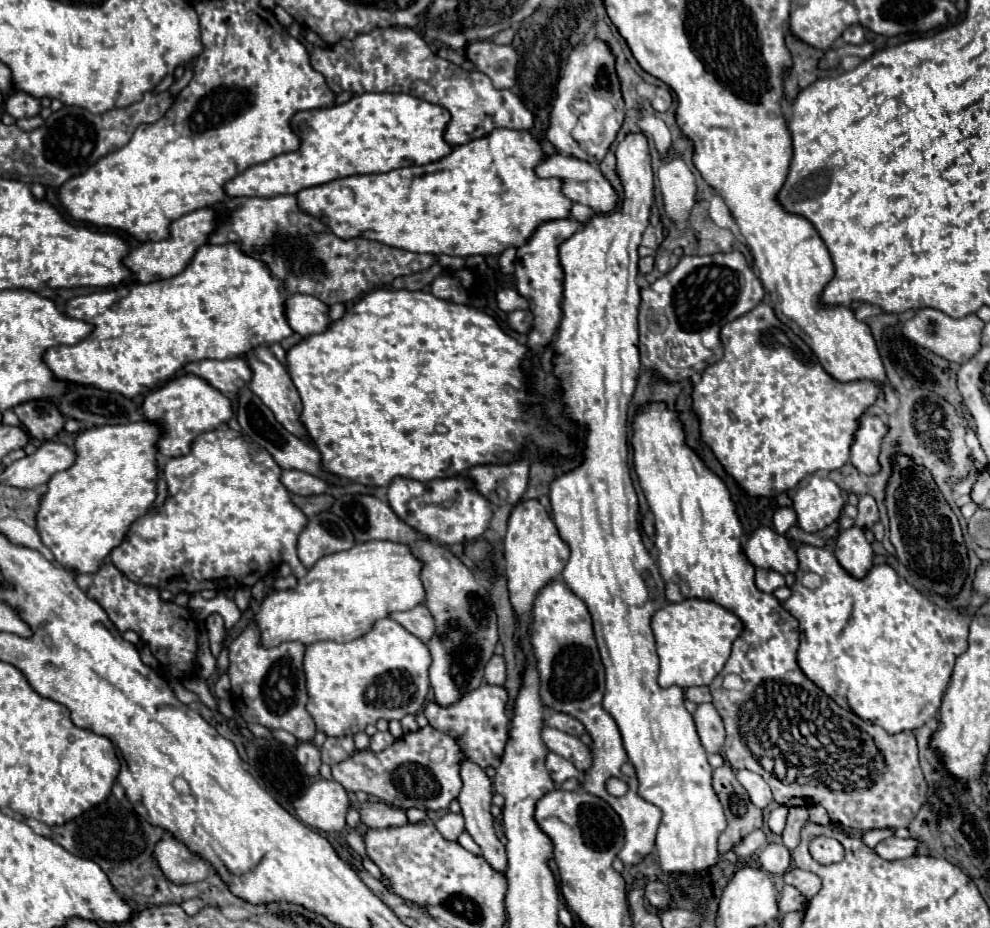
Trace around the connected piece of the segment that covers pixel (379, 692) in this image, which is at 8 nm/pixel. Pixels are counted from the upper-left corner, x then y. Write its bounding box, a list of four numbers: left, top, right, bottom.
[302,617,430,737]

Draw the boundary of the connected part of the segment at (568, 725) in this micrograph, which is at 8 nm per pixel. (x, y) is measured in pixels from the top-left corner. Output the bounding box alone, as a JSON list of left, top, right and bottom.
[544,709,584,737]

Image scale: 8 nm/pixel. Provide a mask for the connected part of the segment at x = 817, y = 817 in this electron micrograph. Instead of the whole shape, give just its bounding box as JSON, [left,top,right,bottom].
[808,805,830,825]

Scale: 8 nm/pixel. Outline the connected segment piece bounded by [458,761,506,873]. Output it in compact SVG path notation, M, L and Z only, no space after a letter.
M464 761L462 763L462 781L464 781L464 787L458 795L458 803L462 807L462 813L464 813L464 819L466 819L466 831L472 835L472 839L480 845L482 849L482 855L484 859L500 873L506 871L506 849L504 845L500 843L500 839L496 837L496 831L494 831L494 817L490 815L490 807L492 807L492 781L486 777L486 773L482 771L482 767L470 763L470 761Z

